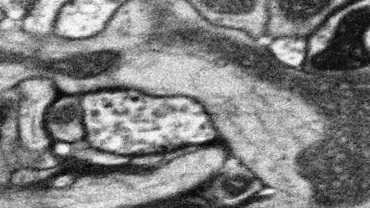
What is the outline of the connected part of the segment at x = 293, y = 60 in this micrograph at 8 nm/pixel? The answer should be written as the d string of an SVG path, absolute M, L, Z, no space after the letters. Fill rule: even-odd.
M296 35L281 36L275 38L268 49L282 65L300 70L307 58L307 38Z

